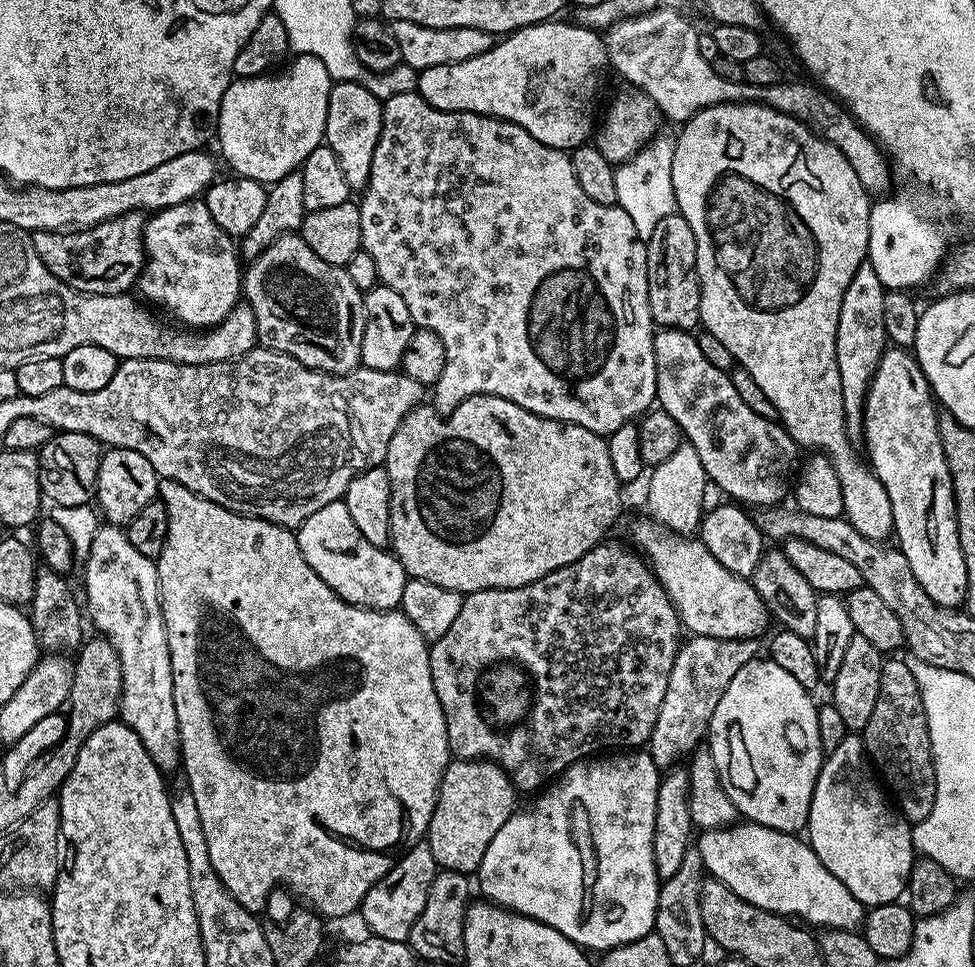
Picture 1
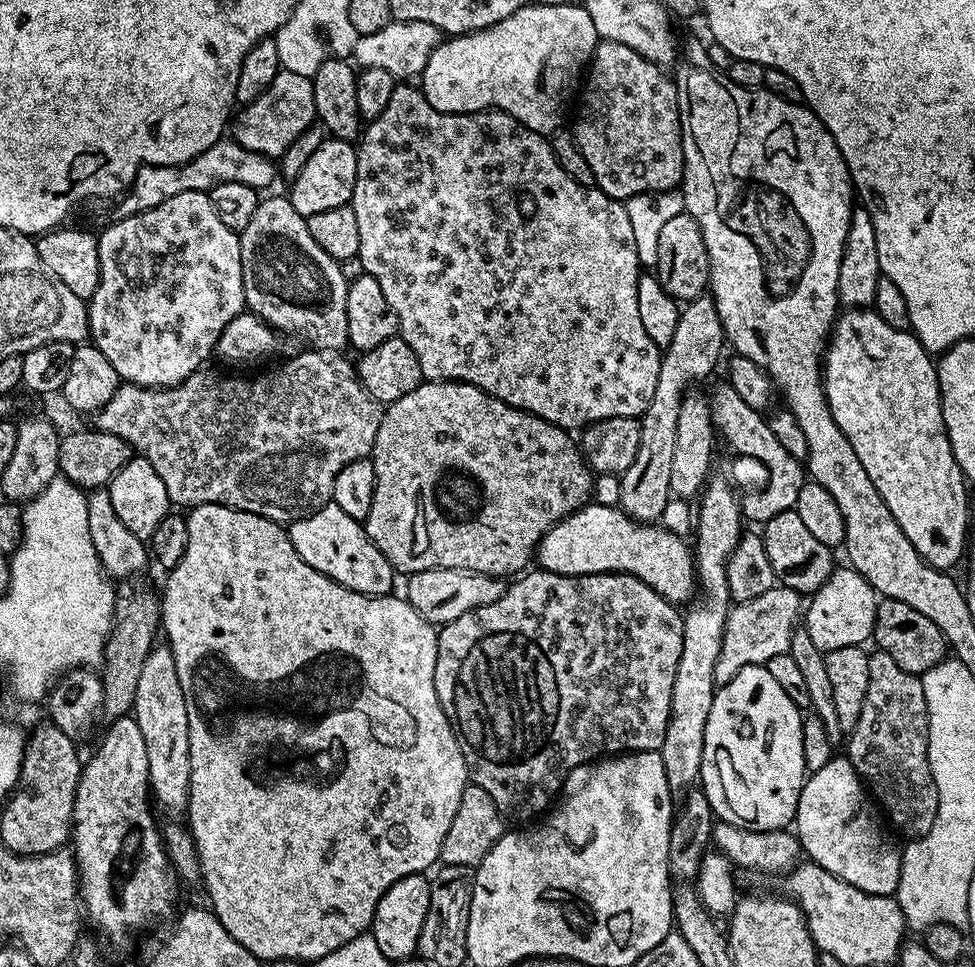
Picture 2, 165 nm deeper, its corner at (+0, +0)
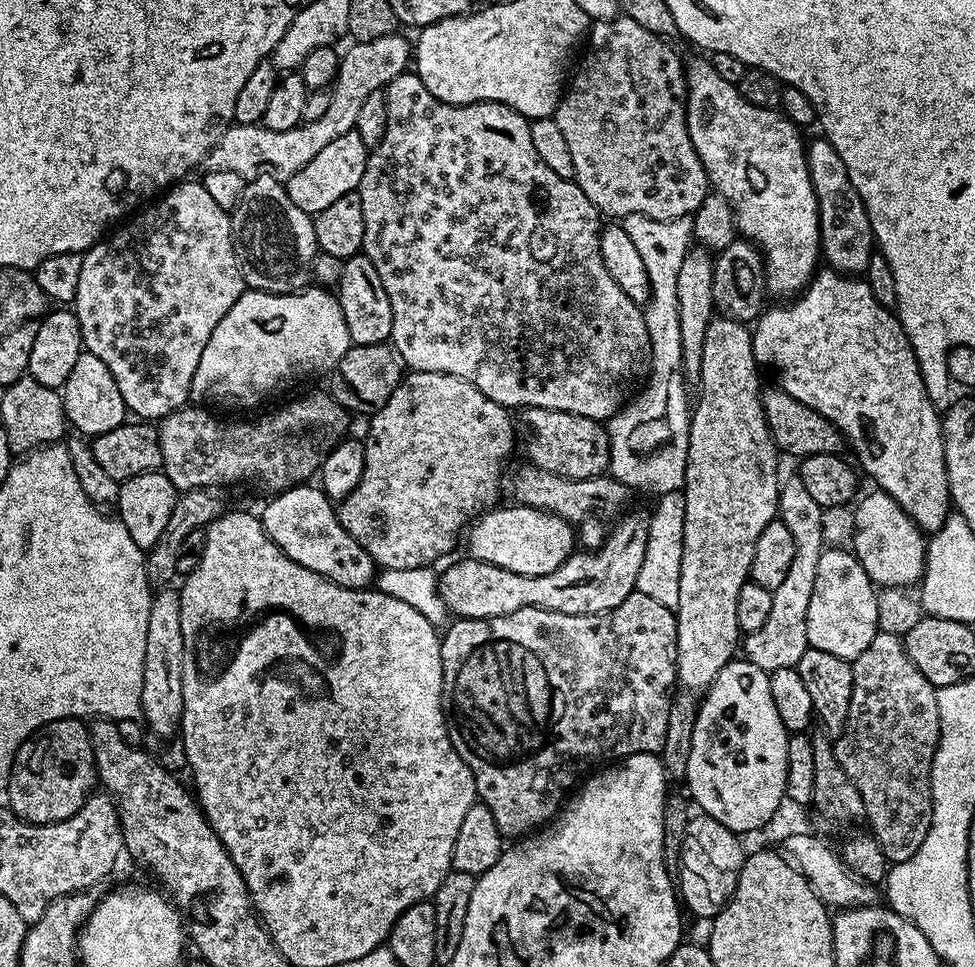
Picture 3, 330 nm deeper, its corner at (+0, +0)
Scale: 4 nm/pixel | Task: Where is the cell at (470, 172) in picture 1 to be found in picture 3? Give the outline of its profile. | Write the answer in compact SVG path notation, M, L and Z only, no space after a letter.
M412 70L395 76L383 91L386 94L386 134L382 142L369 151L358 191L362 198L362 222L366 222L362 252L374 262L374 270L378 270L382 286L386 286L386 298L390 298L390 344L396 355L414 372L454 374L509 410L545 408L607 422L624 407L632 383L643 374L644 368L646 372L650 353L641 305L635 304L626 290L614 282L610 270L606 270L606 262L602 262L602 213L586 194L582 194L575 180L558 178L558 174L538 158L538 150L534 150L534 141L530 138L530 121L521 112L494 100L484 104L447 104L434 98L434 94L426 90L422 78Z

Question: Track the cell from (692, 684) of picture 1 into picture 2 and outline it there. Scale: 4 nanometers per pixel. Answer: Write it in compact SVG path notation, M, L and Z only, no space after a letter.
M783 586L766 590L766 594L761 594L758 598L750 598L750 602L733 603L729 607L728 617L724 623L722 650L714 666L714 678L717 685L730 682L730 678L734 678L738 670L764 666L770 658L785 655L792 636L796 633L798 627L796 619L799 616L801 619L801 593Z

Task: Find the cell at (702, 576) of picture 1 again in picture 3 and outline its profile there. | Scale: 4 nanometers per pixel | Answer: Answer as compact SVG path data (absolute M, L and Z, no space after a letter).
M517 503L516 508L493 507L472 521L466 532L467 555L474 560L490 562L523 576L550 574L574 555L578 544L578 532L569 521L544 512L540 508L527 508Z

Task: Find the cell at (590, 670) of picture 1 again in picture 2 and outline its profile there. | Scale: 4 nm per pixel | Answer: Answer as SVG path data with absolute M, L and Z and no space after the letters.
M543 570L532 571L525 571L519 578L513 579L505 587L498 602L490 602L490 606L478 606L462 614L462 618L454 618L454 622L443 625L436 638L434 690L438 694L438 702L454 730L471 783L482 786L482 790L486 790L486 794L494 798L501 816L508 822L528 820L536 815L539 817L561 795L564 780L580 764L591 764L597 758L604 758L609 754L660 751L662 738L666 738L670 698L674 694L674 674L678 674L678 658L682 658L684 641L681 609L659 596L636 576L625 572L567 576Z

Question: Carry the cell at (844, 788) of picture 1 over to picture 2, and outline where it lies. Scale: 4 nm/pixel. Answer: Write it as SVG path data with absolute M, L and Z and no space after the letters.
M844 754L833 755L822 770L811 773L796 797L794 835L800 841L803 855L807 859L809 856L815 867L842 878L844 884L888 898L898 886L901 849L898 844L896 848L893 833L886 824L884 829L883 823L864 781Z

